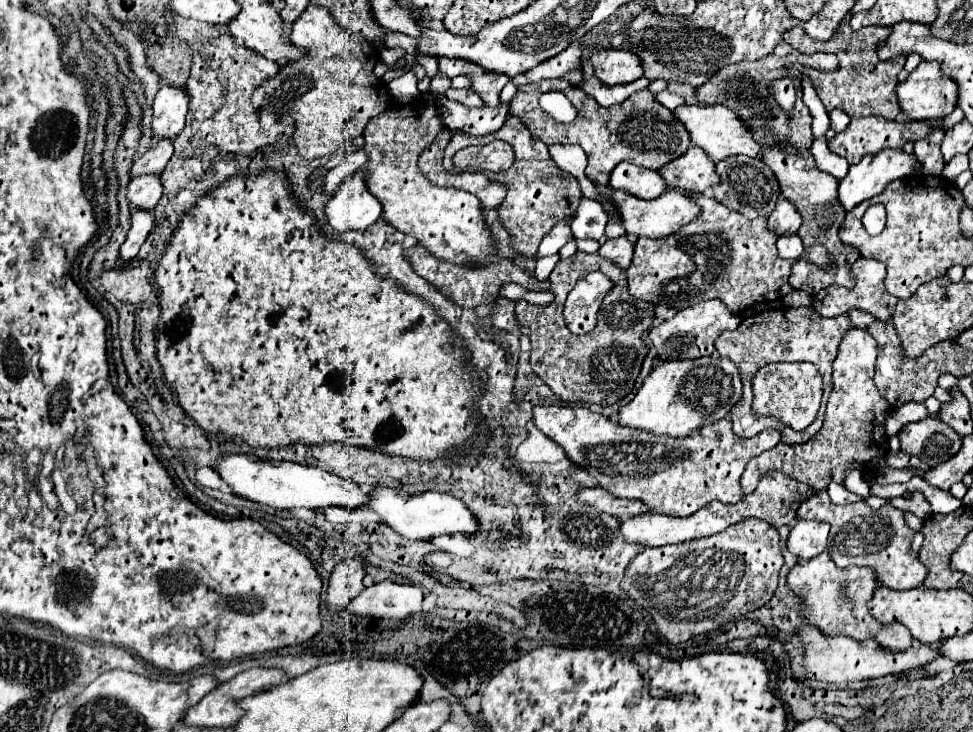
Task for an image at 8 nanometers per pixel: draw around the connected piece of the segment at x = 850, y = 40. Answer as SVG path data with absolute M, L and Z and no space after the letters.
M846 14L846 18L842 20L842 28L836 36L832 36L826 42L818 42L808 38L800 28L790 28L784 32L784 40L802 52L816 52L816 50L826 50L826 52L834 52L840 58L840 68L838 72L830 72L830 74L822 74L816 70L810 70L806 66L790 66L788 68L788 76L802 80L804 76L810 78L812 86L818 92L818 98L822 100L824 108L830 112L834 108L842 108L852 120L860 118L860 116L884 116L888 120L894 120L900 112L898 106L898 98L896 98L896 74L904 68L906 56L900 54L898 58L892 60L880 60L878 50L880 44L886 42L886 36L892 32L892 28L878 28L878 26L866 26L860 30L852 30L850 24L850 14Z

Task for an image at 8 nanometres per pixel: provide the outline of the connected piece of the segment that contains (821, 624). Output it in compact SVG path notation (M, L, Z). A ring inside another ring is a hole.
M822 552L808 560L806 564L796 564L788 576L786 576L788 588L796 592L796 596L802 600L802 616L808 624L822 630L826 636L848 636L852 640L864 642L874 640L884 650L892 652L904 652L912 644L912 634L902 624L880 624L876 618L870 616L866 602L870 600L870 594L878 586L878 580L874 578L874 572L870 568L860 566L848 566L838 568L828 552Z

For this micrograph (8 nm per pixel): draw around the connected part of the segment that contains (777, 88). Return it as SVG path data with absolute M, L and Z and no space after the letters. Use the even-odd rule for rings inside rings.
M782 78L782 80L772 82L770 90L784 110L792 110L794 100L796 100L796 90L794 90L794 84L792 84L790 78Z

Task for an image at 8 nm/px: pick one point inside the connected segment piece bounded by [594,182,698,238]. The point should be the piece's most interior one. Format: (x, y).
(657, 218)

